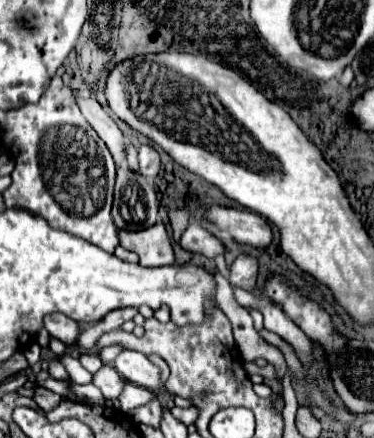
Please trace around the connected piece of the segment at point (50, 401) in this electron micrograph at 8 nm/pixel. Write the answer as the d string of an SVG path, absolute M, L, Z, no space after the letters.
M38 387L38 389L36 389L36 395L34 395L34 401L36 401L36 405L40 405L44 411L50 411L50 409L54 409L54 407L62 401L62 397L56 395L56 393L52 393L52 391L48 391L48 389L44 389L44 387Z

